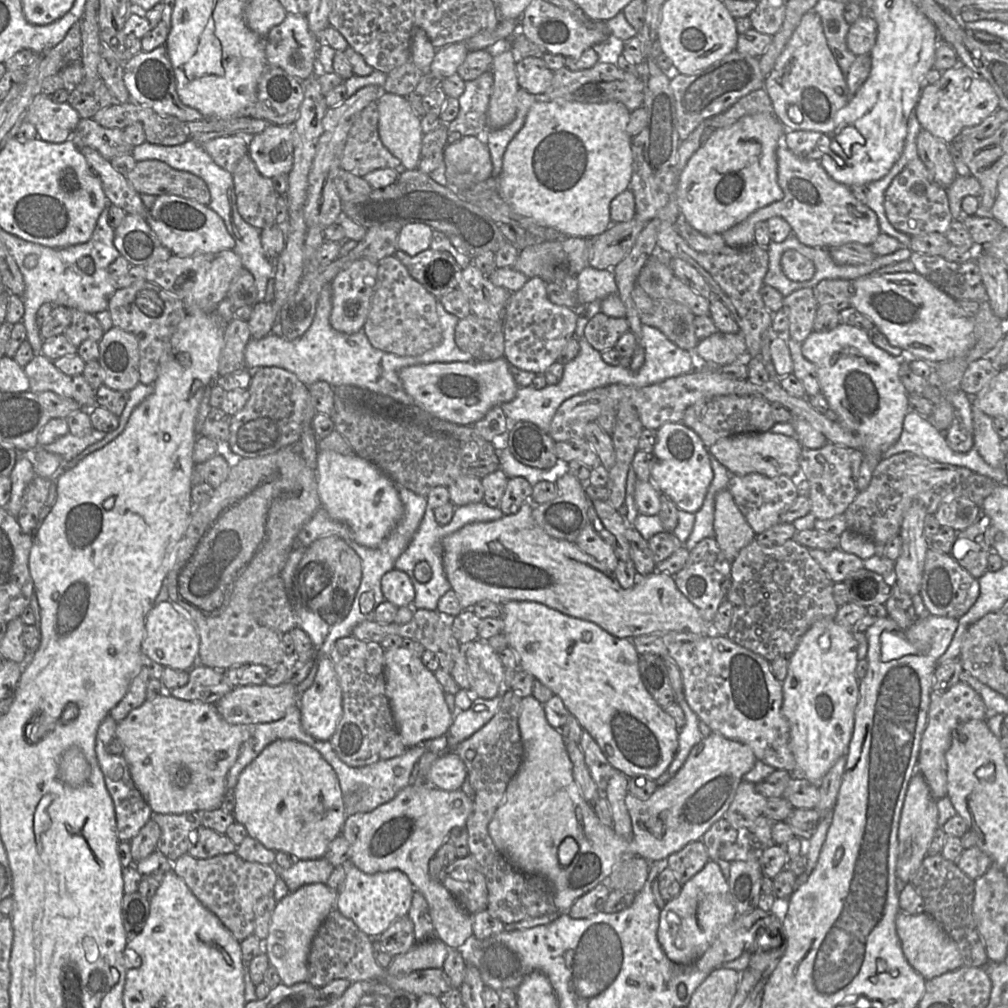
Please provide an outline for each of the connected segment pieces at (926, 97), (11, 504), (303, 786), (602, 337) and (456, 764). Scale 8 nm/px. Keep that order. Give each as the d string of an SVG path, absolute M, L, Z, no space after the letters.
M965 65L942 71L940 79L922 89L915 107L921 128L948 145L966 128L979 125L999 109L999 99L990 83Z
M34 450L17 452L16 463L9 475L11 479L11 496L6 505L6 510L16 518L22 504L22 497L27 485L36 476L31 463Z
M278 739L266 746L241 772L233 789L233 794L235 797L235 806L232 812L234 821L242 824L246 828L248 835L259 841L266 848L271 849L275 852L286 852L296 859L320 859L324 857L324 854L330 842L337 835L341 834L342 826L346 820L340 782L334 769L323 758L319 751L303 742L296 740Z
M600 312L586 325L584 336L594 349L605 352L614 349L618 340L628 331L629 324L625 318L613 318Z
M444 752L428 772L428 782L445 791L461 789L467 777L464 761L453 752Z

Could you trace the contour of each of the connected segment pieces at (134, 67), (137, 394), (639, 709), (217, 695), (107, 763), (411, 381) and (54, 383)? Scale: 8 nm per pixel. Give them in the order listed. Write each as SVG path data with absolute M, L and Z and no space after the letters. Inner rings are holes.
M165 44L150 52L139 51L134 54L123 67L123 82L129 92L131 101L150 107L159 115L175 116L184 122L200 121L205 118L201 112L183 104L180 100Z
M138 383L133 389L131 389L129 391L128 401L121 415L119 416L119 424L117 428L114 431L107 433L106 436L99 442L96 442L95 444L88 446L86 449L84 449L79 455L77 455L71 461L64 461L64 469L69 469L69 468L74 467L84 457L86 457L90 453L95 452L96 450L101 449L106 444L108 444L110 441L115 439L119 434L121 434L122 431L125 429L125 426L133 410L141 402L143 402L152 392L153 392L153 384L144 385L142 383Z
M511 600L501 605L501 610L503 633L509 647L518 656L518 667L533 675L561 698L616 770L629 779L645 775L657 780L674 759L680 730L673 718L646 689L639 672L639 654L632 641L617 638L593 622L566 615L539 602Z
M196 664L189 670L186 685L164 693L180 700L214 704L233 688L225 678L224 671Z
M109 714L102 720L97 729L95 751L104 776L105 786L113 800L118 840L130 841L150 819L152 811L136 788L124 757L122 755L114 755L106 752L106 745L108 745L113 738L116 738L116 726L117 722Z
M505 357L490 362L408 366L399 372L399 378L415 405L439 419L458 425L472 426L493 407L512 401L519 390Z
M42 354L34 355L23 369L29 379L29 391L33 393L52 391L59 396L75 400L81 409L86 411L96 406L95 391L82 374L66 375Z

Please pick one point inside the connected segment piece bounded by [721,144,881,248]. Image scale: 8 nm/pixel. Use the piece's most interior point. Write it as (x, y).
(823, 213)

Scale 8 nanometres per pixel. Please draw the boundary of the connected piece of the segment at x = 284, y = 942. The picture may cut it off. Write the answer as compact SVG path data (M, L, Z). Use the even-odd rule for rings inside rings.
M312 883L289 892L277 902L263 947L270 964L277 969L281 983L291 986L307 981L308 957L313 938L330 911L336 908L337 897L338 892L327 884Z

